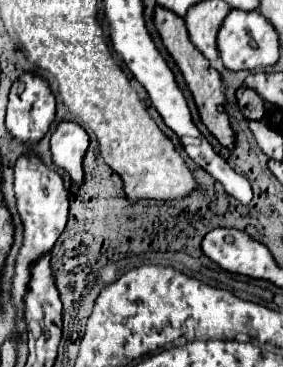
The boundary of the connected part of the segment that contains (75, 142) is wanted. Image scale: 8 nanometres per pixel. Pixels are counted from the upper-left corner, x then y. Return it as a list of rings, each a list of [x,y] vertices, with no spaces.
[[[75,121],[57,123],[51,135],[51,153],[55,167],[69,173],[69,177],[79,185],[83,181],[83,155],[89,147],[89,137],[85,129]]]

